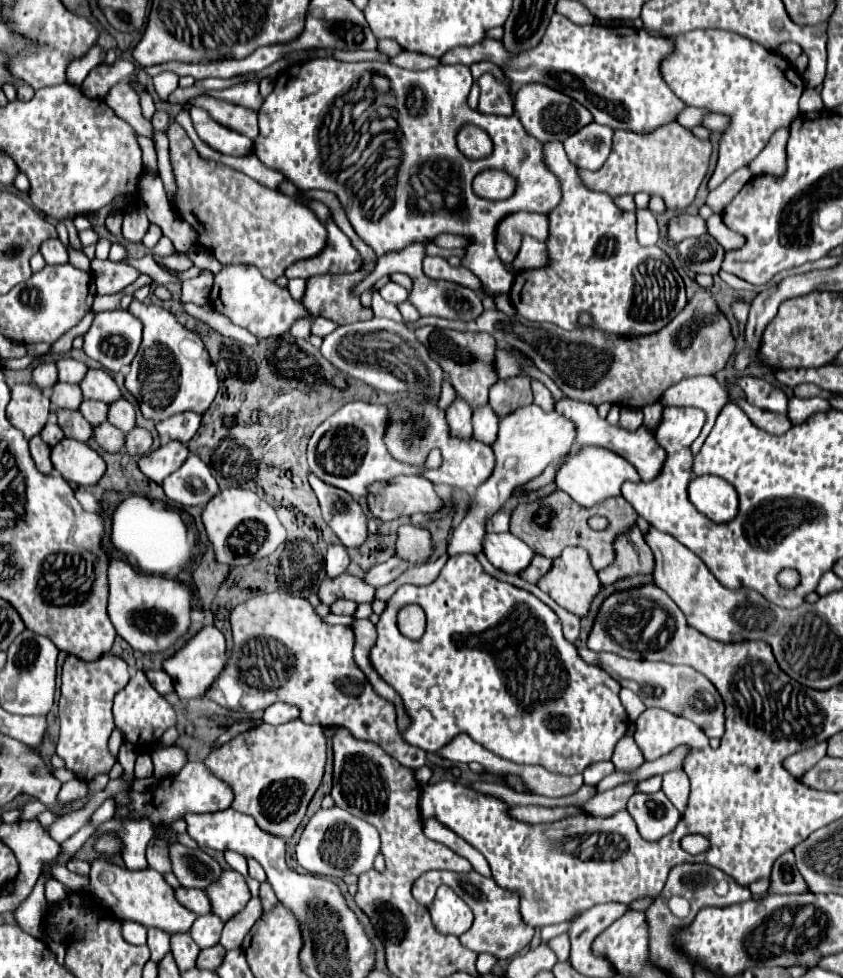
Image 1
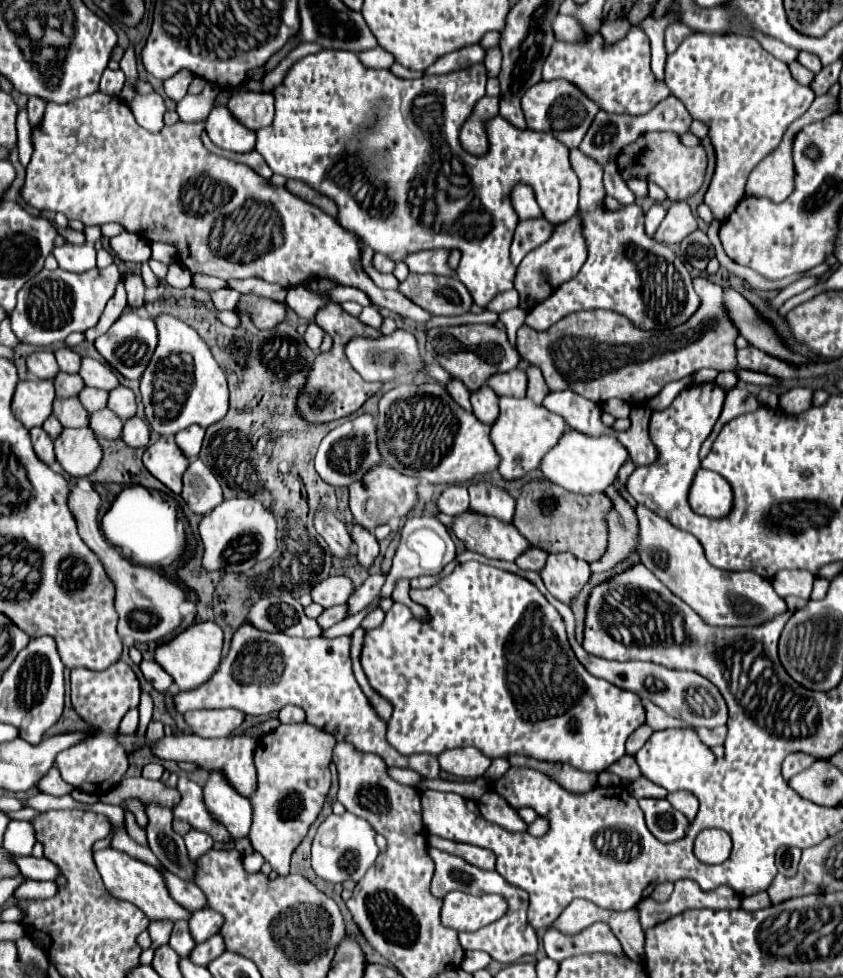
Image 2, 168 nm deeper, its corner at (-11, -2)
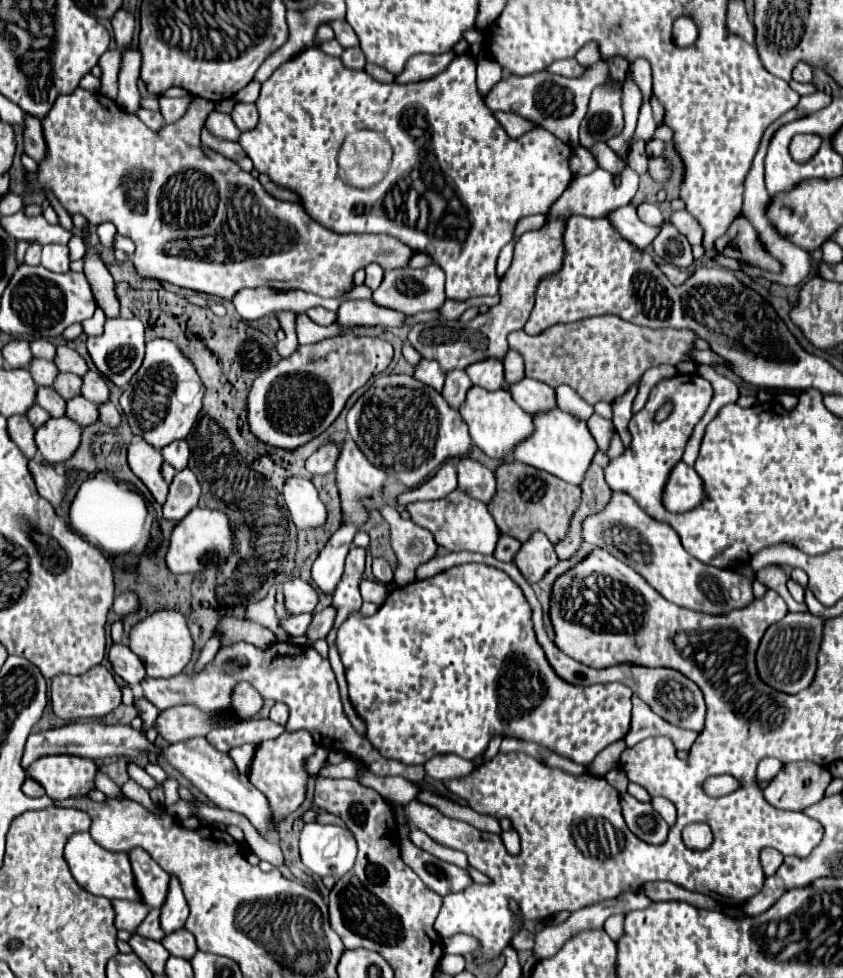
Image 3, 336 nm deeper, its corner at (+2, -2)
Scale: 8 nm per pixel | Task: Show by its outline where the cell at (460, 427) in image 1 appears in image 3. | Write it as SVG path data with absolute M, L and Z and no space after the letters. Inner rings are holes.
M420 359L416 369L414 369L414 377L430 387L434 387L436 391L442 391L442 385L444 385L444 371L440 369L440 365L436 361L430 361L430 359Z

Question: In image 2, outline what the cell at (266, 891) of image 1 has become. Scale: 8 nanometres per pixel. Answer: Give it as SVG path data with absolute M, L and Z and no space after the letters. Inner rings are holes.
M307 721L293 725L279 725L277 729L265 733L255 747L255 769L257 787L251 793L253 825L249 839L257 853L271 863L277 875L289 873L289 859L297 845L307 835L309 827L317 819L327 791L331 787L331 759L337 739L311 727Z

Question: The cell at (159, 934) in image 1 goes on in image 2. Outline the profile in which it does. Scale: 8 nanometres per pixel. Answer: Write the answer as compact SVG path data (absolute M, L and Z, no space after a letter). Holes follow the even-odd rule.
M153 921L147 931L153 941L151 949L159 949L161 945L167 945L167 939L171 937L171 931L173 931L173 923L171 921Z

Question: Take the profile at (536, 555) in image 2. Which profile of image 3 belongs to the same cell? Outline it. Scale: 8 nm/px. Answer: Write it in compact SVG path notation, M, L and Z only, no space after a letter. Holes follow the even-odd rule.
M500 533L498 547L494 549L494 557L496 557L498 561L512 561L518 549L520 549L520 543L518 543L516 539L512 539L512 537Z

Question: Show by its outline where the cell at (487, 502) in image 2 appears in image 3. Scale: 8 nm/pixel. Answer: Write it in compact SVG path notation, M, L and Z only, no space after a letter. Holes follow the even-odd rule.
M462 457L458 461L458 487L466 489L466 493L470 493L474 499L490 503L490 495L494 495L496 489L496 479L486 465L472 457Z

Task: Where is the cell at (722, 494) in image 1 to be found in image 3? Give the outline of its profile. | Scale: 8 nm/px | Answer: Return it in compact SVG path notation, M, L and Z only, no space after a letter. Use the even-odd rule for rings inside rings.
M682 461L674 465L662 491L664 507L672 513L684 513L702 503L702 499L704 499L704 487L698 473Z

